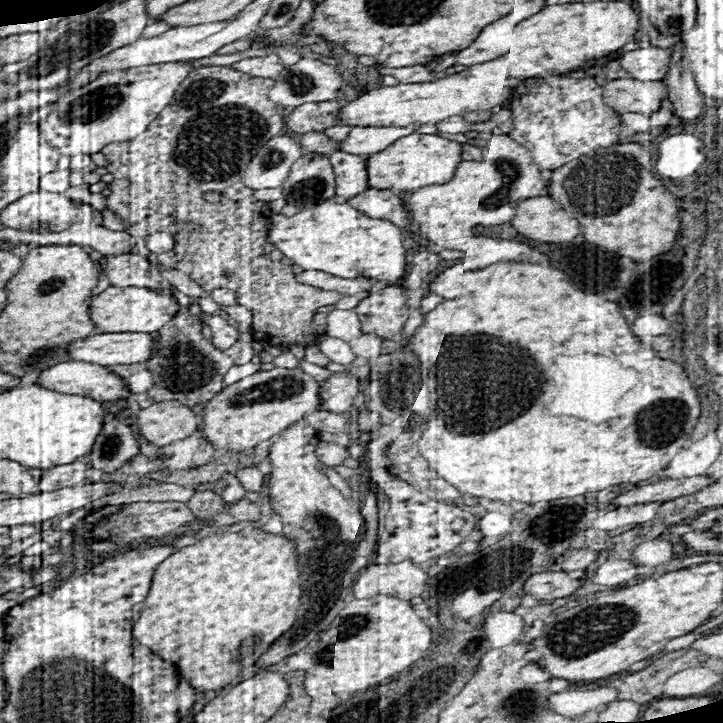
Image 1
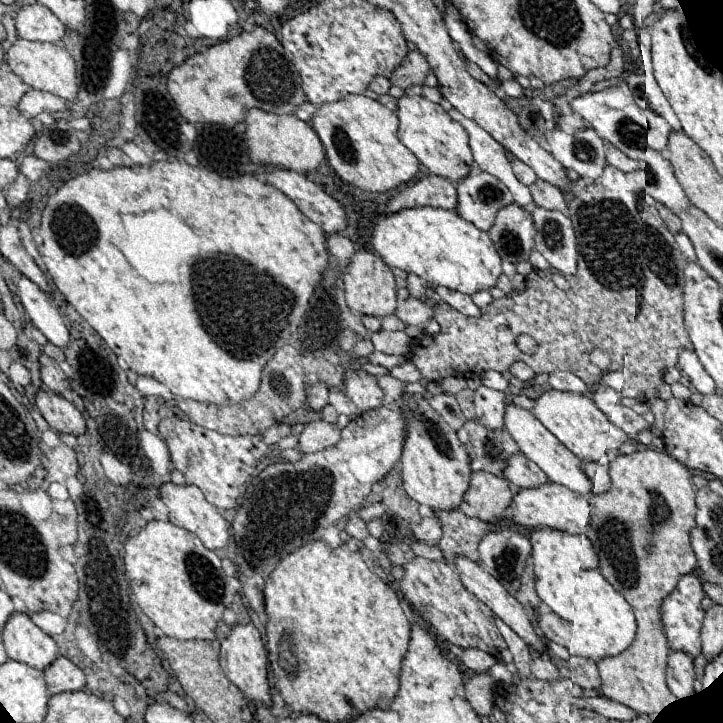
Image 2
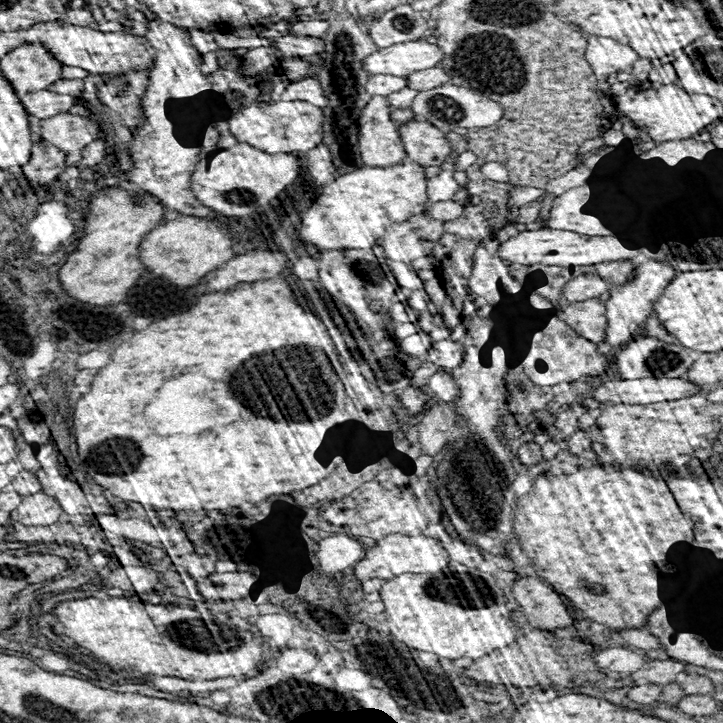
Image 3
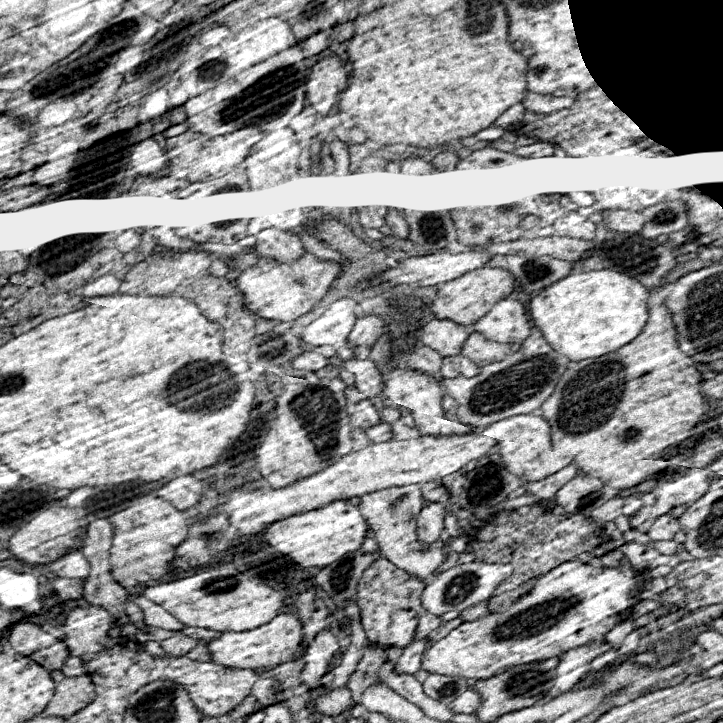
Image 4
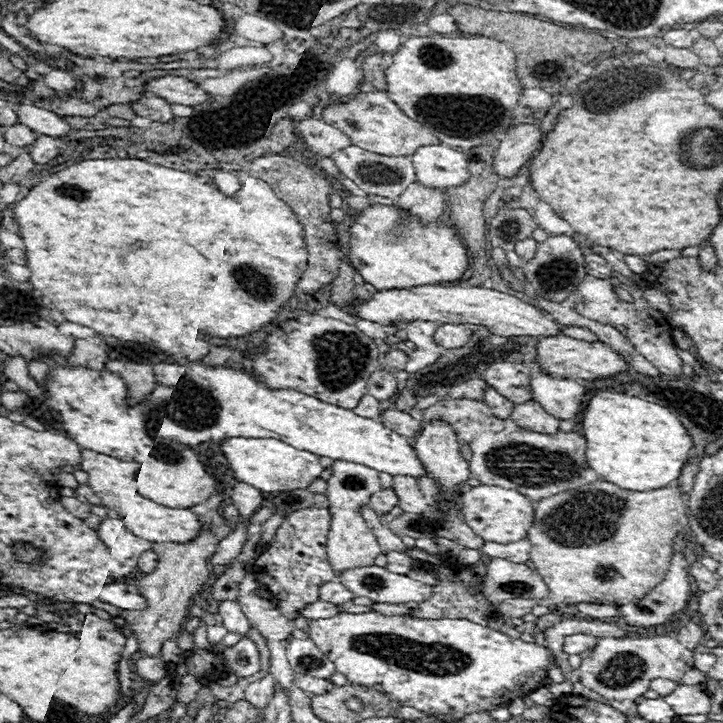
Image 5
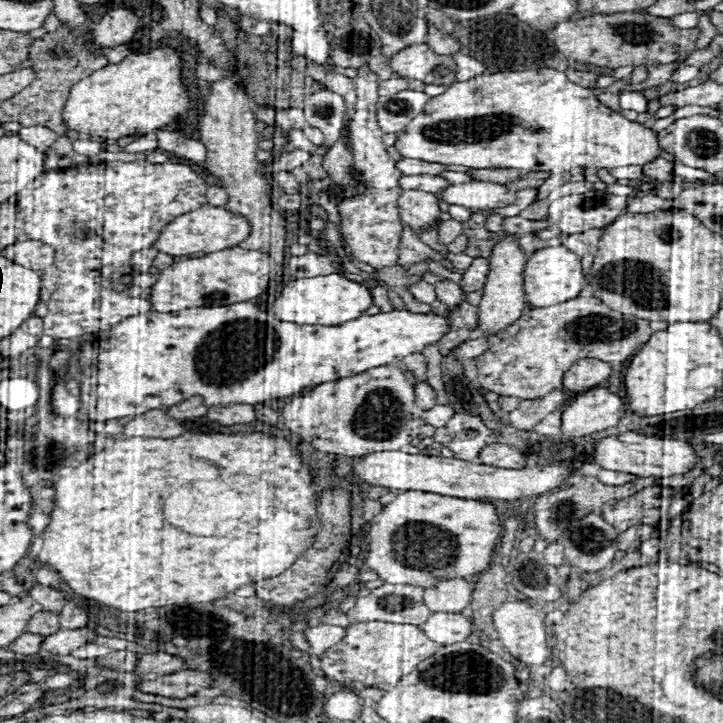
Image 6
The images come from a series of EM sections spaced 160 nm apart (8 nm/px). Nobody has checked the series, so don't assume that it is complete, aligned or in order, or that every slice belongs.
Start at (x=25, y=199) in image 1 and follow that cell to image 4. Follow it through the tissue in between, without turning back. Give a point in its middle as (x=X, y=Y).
(x=675, y=495)

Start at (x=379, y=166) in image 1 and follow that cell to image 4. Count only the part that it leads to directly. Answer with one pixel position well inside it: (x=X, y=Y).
(x=278, y=641)

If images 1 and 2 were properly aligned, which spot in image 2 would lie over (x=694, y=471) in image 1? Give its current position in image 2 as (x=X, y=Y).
(x=25, y=247)

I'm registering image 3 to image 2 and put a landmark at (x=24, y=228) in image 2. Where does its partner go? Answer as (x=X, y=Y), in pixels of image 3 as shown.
(x=84, y=488)

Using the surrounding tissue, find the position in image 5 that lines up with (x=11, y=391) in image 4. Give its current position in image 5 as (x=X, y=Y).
(x=79, y=208)

